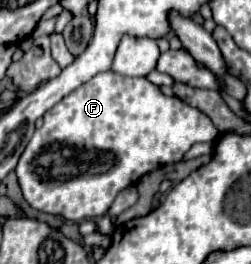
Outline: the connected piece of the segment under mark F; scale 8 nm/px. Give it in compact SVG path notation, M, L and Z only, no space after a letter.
M112 70L64 96L52 106L42 126L22 152L16 174L26 202L66 220L104 216L114 198L144 174L180 162L196 142L212 142L218 128L200 110L160 92L148 78L130 78Z

